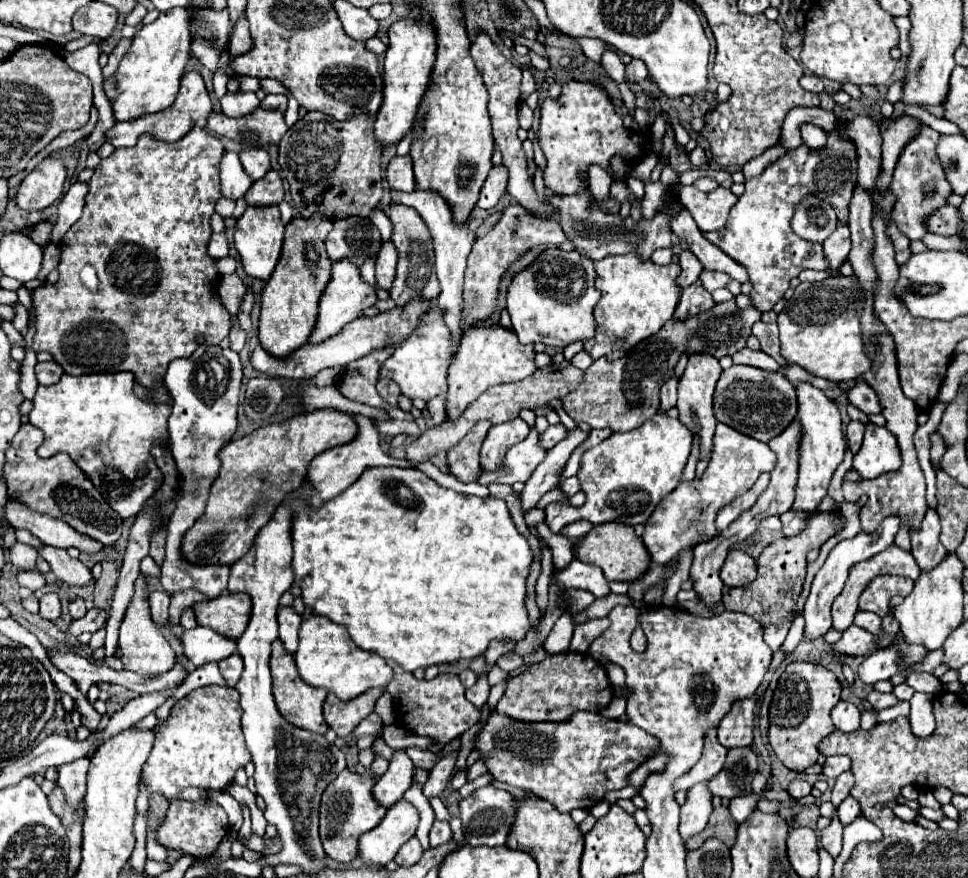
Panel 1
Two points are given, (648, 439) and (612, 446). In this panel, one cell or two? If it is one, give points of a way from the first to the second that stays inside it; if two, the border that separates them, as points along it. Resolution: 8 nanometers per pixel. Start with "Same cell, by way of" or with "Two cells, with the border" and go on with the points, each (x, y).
Same cell, by way of (630, 450)

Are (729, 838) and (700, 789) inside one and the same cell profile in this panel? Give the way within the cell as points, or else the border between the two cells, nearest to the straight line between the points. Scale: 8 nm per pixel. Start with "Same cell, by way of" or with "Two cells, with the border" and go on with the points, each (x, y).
Two cells, with the border (685, 843), (689, 839), (695, 838), (697, 835), (700, 835), (705, 830), (705, 827), (708, 825), (711, 813), (713, 813), (714, 809)

